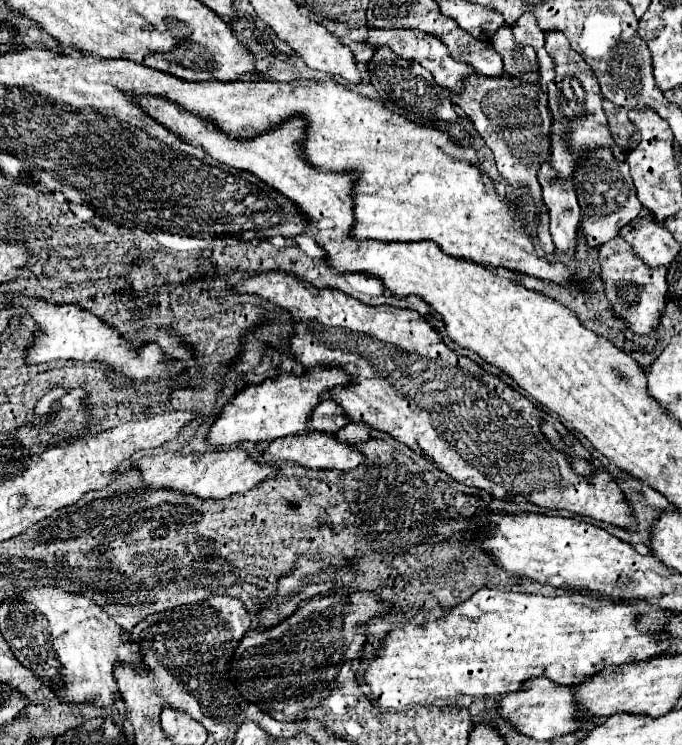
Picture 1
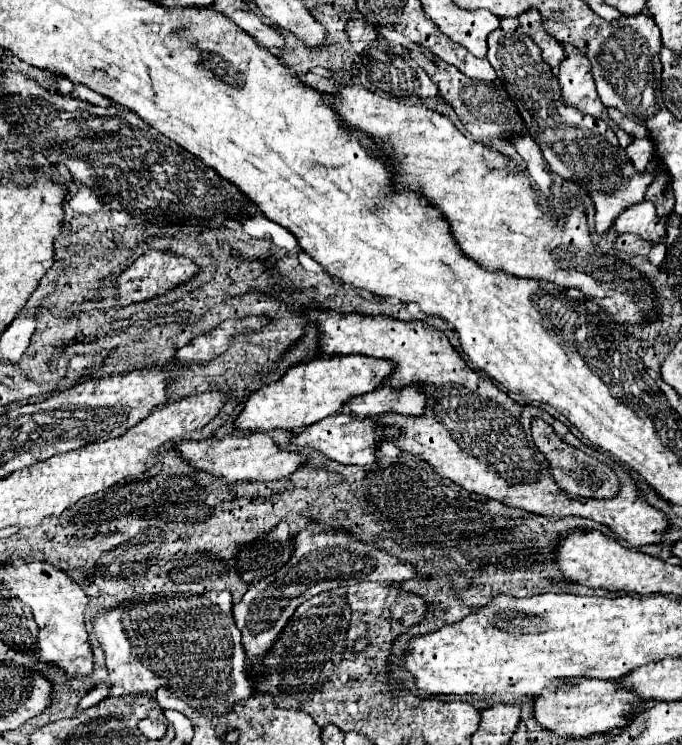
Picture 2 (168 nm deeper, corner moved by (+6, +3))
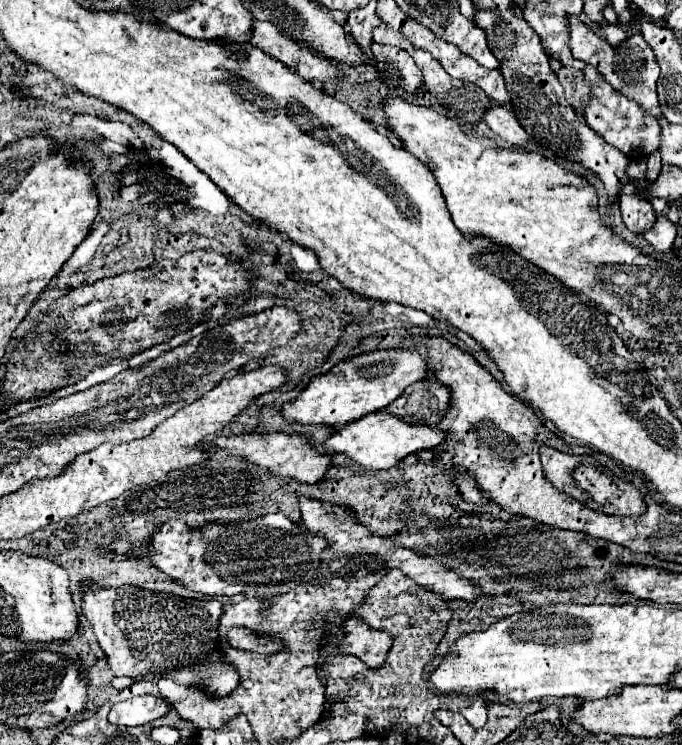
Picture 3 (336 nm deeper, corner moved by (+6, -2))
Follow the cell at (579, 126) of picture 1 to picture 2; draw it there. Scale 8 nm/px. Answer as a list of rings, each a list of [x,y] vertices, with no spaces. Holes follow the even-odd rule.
[[[564,45],[564,53],[566,53],[566,59],[560,63],[560,71],[558,71],[562,101],[568,107],[576,107],[582,113],[590,113],[592,117],[607,121],[612,129],[616,129],[620,147],[626,149],[632,139],[630,135],[622,133],[614,125],[614,121],[610,121],[608,111],[602,105],[594,87],[594,79],[590,75],[590,61],[586,59],[586,55],[582,55],[580,49],[572,45]]]

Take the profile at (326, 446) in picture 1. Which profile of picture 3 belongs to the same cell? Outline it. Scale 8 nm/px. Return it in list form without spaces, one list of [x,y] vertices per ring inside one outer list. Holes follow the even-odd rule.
[[[386,410],[374,412],[374,416],[366,416],[366,420],[356,420],[354,424],[342,426],[334,436],[330,436],[324,444],[326,452],[332,454],[344,454],[352,458],[358,466],[364,468],[392,468],[400,460],[404,460],[410,454],[416,454],[420,450],[432,450],[438,444],[446,440],[446,432],[432,426],[414,426],[404,422],[400,416],[390,414]]]

